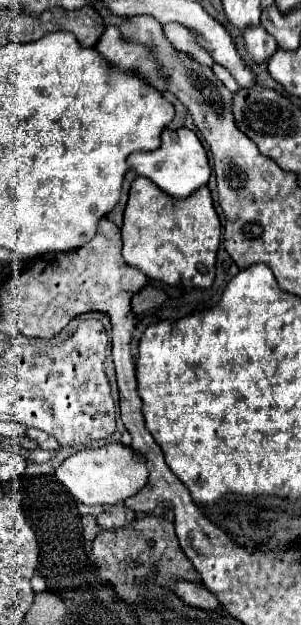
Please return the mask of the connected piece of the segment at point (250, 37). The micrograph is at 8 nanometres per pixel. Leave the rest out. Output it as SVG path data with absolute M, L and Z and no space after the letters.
M263 25L247 27L247 29L243 31L243 37L245 37L247 51L251 53L251 57L253 57L257 63L267 61L267 59L271 57L271 53L277 49L275 39L263 29Z

